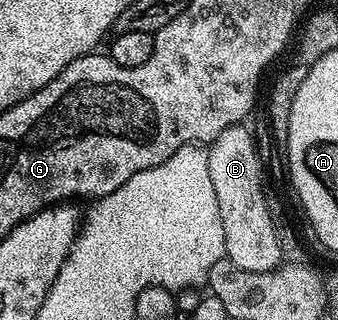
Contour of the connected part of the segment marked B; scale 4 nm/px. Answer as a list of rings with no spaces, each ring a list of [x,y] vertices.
[[[247,125],[231,126],[219,134],[207,147],[210,180],[214,183],[214,196],[222,216],[225,255],[246,272],[270,272],[282,262],[279,237],[271,222],[264,185],[264,170],[260,167],[260,154]]]

